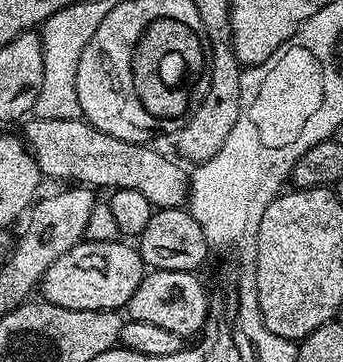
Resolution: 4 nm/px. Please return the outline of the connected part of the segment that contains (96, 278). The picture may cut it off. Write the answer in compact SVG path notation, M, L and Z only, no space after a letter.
M82 241L71 249L67 249L67 253L63 253L63 257L59 257L59 261L55 261L55 265L51 265L51 269L47 269L47 273L40 281L39 291L45 294L42 295L44 302L76 311L117 311L124 308L131 301L135 289L139 289L139 285L147 273L147 266L141 259L141 254L136 246L128 247L127 244L121 242L125 241L111 243Z

